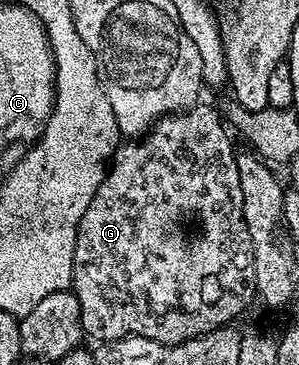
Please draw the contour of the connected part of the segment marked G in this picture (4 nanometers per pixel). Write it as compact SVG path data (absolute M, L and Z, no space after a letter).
M197 104L181 113L167 114L139 140L128 140L117 146L108 172L98 192L94 192L94 200L90 200L90 208L86 208L80 223L76 226L70 289L82 308L82 328L85 335L89 339L94 338L97 343L118 340L120 337L129 337L133 334L149 337L150 340L163 343L165 347L176 346L188 338L211 334L214 330L227 327L231 323L228 321L238 317L251 304L252 298L254 302L257 297L256 277L252 263L252 241L248 225L242 216L242 184L238 180L237 151L232 150L232 142L228 139L229 131L226 129L221 111L204 105Z

